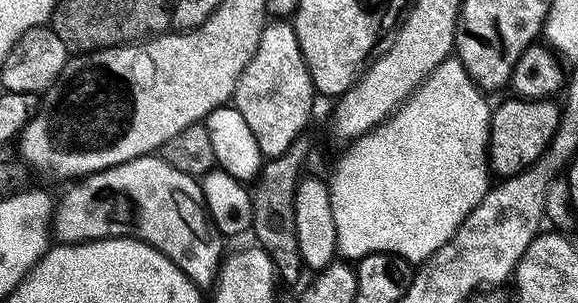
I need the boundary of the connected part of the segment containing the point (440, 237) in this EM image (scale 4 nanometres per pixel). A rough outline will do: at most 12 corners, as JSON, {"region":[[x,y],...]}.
{"region":[[455,55],[355,138],[336,252],[424,263],[488,194],[493,106]]}

